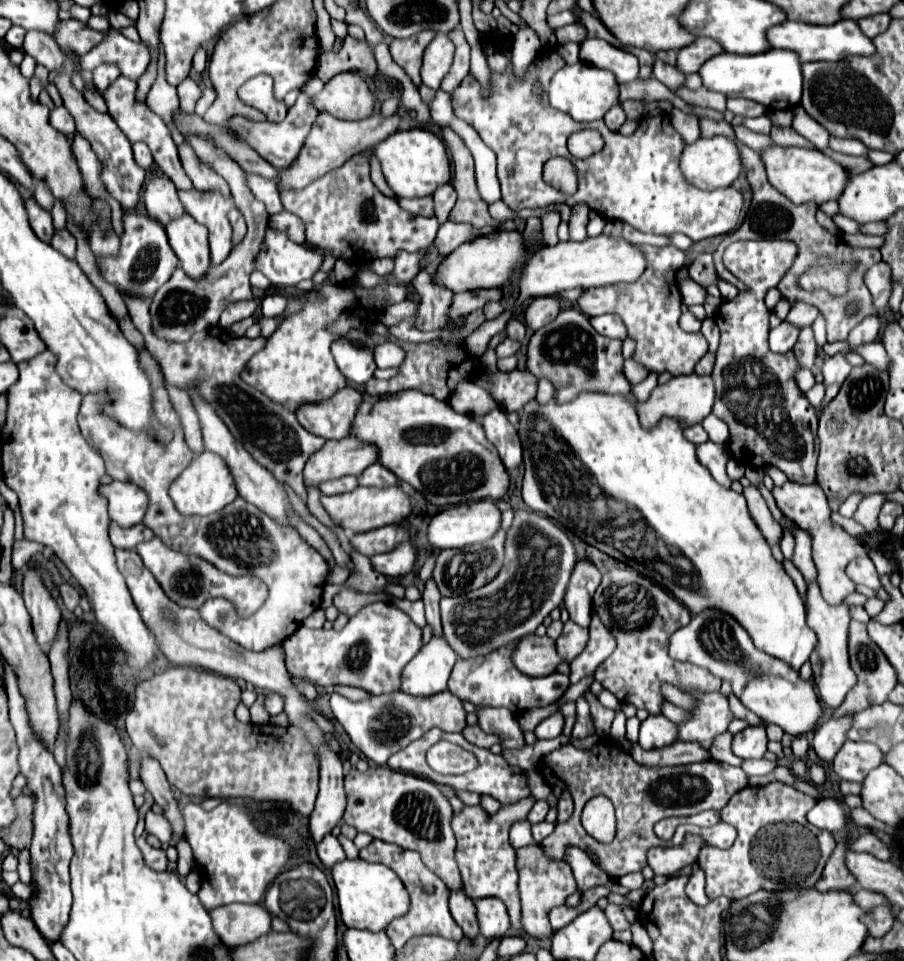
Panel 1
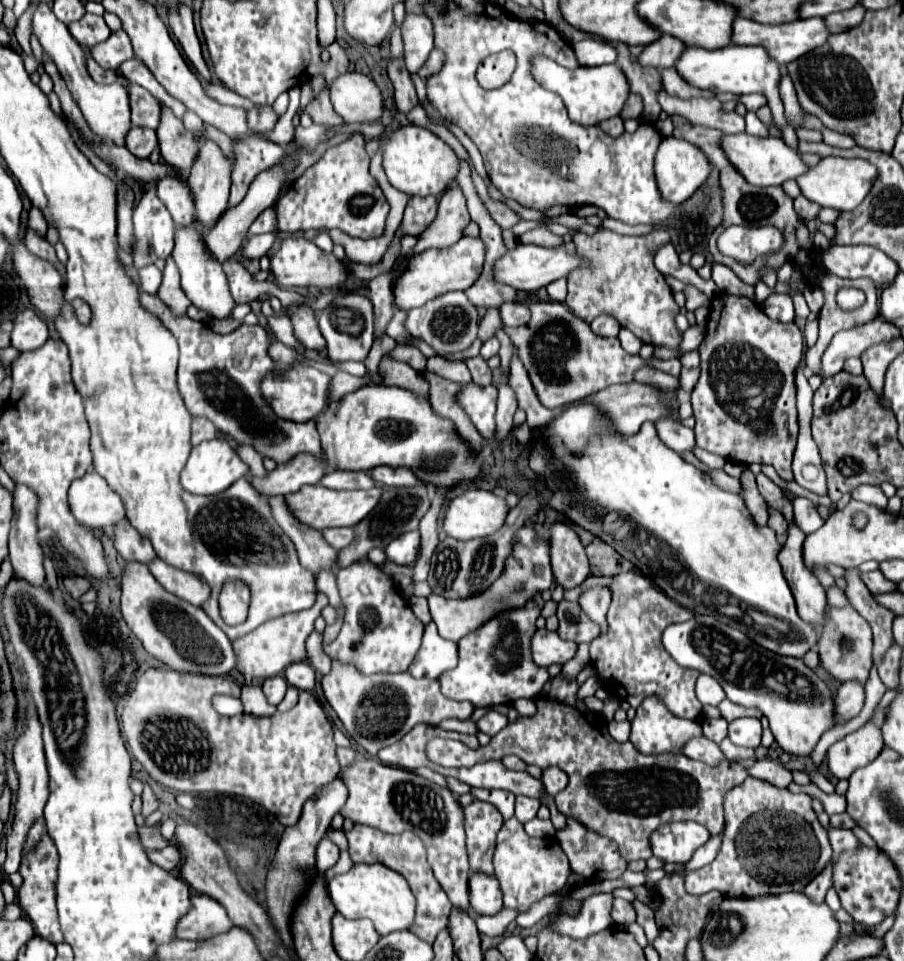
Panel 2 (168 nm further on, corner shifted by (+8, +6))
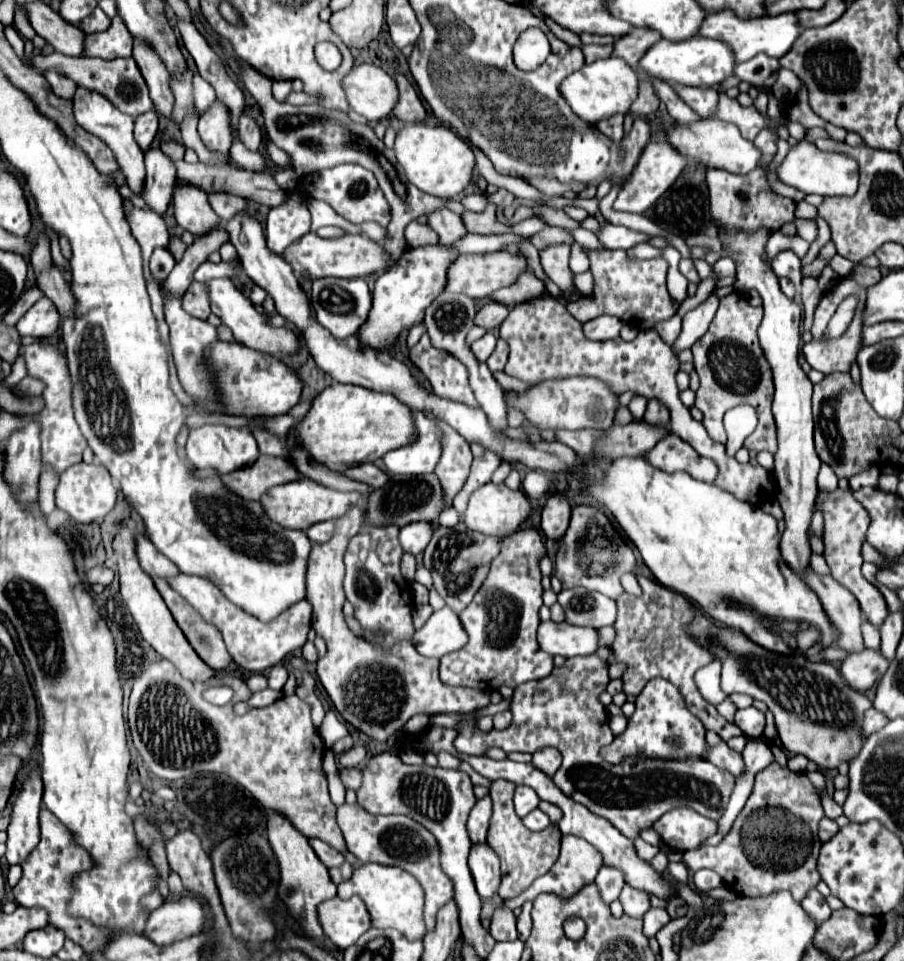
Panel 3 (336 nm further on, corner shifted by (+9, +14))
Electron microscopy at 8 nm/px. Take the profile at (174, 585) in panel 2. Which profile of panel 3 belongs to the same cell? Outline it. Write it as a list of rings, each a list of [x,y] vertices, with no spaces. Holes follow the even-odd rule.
[[[177,574],[177,576],[167,578],[167,584],[175,592],[179,592],[191,606],[195,606],[195,610],[199,610],[203,618],[207,618],[211,624],[215,624],[221,630],[225,646],[233,662],[249,672],[265,672],[273,668],[275,664],[281,664],[287,658],[287,654],[293,654],[295,650],[303,648],[303,644],[307,642],[307,634],[311,628],[311,612],[313,612],[307,600],[293,604],[271,622],[261,622],[255,616],[245,614],[237,606],[229,604],[227,598],[207,578],[191,576],[191,574]]]

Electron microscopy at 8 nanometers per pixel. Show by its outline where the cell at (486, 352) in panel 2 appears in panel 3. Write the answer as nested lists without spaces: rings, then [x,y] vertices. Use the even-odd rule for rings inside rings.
[[[487,332],[483,338],[479,338],[477,342],[471,344],[471,350],[473,350],[475,356],[479,358],[479,362],[485,362],[485,360],[491,356],[491,352],[495,350],[495,342],[497,342],[495,334]]]

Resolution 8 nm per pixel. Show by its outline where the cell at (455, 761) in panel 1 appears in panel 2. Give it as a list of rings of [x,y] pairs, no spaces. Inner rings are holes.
[[[564,674],[552,676],[546,684],[544,690],[534,698],[536,704],[536,714],[534,716],[518,716],[516,722],[508,724],[504,730],[500,730],[488,746],[480,746],[478,750],[468,748],[466,744],[458,740],[446,740],[446,738],[434,738],[428,744],[428,758],[440,766],[474,766],[480,762],[490,762],[490,760],[500,760],[508,754],[516,754],[520,760],[526,764],[534,764],[538,768],[548,768],[548,766],[558,766],[568,774],[568,786],[560,790],[560,794],[554,796],[554,802],[558,810],[564,816],[574,816],[578,822],[582,822],[586,828],[614,840],[626,862],[632,860],[648,860],[652,856],[650,850],[650,834],[666,822],[676,820],[674,816],[690,816],[690,820],[700,822],[702,826],[708,828],[710,834],[718,834],[724,826],[724,792],[728,792],[732,786],[740,784],[746,780],[748,772],[740,762],[722,762],[716,768],[706,766],[704,762],[696,762],[684,754],[660,754],[660,756],[646,756],[640,754],[630,742],[616,742],[606,728],[606,718],[600,714],[594,714],[586,708],[584,700],[576,696],[578,692],[578,682],[576,678],[566,678]],[[614,748],[628,748],[628,756],[624,752],[614,750]]]

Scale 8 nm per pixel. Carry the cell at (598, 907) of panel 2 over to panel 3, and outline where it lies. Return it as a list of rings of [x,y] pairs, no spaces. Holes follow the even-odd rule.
[[[601,866],[595,884],[599,888],[601,900],[605,904],[611,904],[613,900],[617,900],[617,896],[621,894],[621,888],[625,886],[623,882],[623,874],[619,874],[619,870],[611,870],[609,866]]]

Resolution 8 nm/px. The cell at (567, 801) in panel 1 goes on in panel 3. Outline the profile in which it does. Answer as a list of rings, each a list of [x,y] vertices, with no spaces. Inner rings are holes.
[[[555,748],[539,750],[539,752],[533,754],[533,764],[535,764],[541,772],[545,772],[547,776],[553,776],[553,774],[559,770],[559,766],[561,766],[561,754],[559,754],[559,750],[555,750]]]

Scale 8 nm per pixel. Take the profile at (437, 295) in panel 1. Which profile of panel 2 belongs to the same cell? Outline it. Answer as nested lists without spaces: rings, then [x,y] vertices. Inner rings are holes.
[[[448,292],[442,298],[436,298],[420,308],[414,308],[408,312],[406,328],[412,332],[412,336],[424,340],[434,354],[460,354],[472,346],[478,332],[478,310],[468,302],[464,292]]]

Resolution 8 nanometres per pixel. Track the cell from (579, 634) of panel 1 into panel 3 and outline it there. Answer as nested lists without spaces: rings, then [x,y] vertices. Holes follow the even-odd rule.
[[[585,588],[561,590],[559,604],[565,612],[565,620],[573,626],[603,628],[615,622],[615,602],[599,592],[589,592]]]

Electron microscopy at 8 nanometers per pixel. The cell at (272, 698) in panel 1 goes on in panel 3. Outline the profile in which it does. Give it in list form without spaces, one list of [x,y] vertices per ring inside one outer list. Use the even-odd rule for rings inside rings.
[[[283,664],[273,666],[273,668],[269,670],[269,674],[267,674],[267,680],[269,680],[269,688],[279,692],[279,690],[285,686],[285,682],[287,682],[287,668],[285,668]]]

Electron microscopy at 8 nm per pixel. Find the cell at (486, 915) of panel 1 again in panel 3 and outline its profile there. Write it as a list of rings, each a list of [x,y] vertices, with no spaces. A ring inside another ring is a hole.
[[[471,846],[469,854],[469,868],[477,886],[479,896],[491,898],[497,894],[497,888],[501,884],[501,870],[499,870],[499,858],[495,852],[485,846]]]

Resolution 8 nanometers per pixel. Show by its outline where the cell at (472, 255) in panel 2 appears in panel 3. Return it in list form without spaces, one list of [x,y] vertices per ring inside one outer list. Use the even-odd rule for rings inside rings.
[[[421,246],[421,248],[409,248],[403,252],[403,258],[399,258],[399,262],[395,262],[395,266],[389,266],[375,282],[375,290],[373,290],[373,308],[371,314],[367,318],[367,326],[363,326],[363,330],[359,330],[359,338],[367,338],[367,346],[375,346],[377,350],[387,350],[395,338],[399,336],[401,330],[411,328],[413,324],[419,324],[423,320],[423,310],[445,290],[447,286],[447,272],[449,266],[459,258],[459,252],[453,246]]]

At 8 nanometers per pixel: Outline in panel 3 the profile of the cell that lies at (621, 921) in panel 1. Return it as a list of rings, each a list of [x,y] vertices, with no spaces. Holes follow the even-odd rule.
[[[625,886],[621,890],[619,902],[623,904],[623,910],[631,918],[643,918],[643,914],[651,908],[649,906],[649,894],[643,890],[635,890],[631,886]]]

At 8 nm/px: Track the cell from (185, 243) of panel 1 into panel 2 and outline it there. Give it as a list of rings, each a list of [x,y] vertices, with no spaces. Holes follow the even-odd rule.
[[[194,226],[176,228],[174,260],[176,260],[176,266],[178,266],[180,276],[182,276],[182,290],[186,292],[190,302],[196,308],[208,312],[216,320],[234,320],[232,310],[234,310],[236,302],[234,302],[234,298],[230,294],[228,280],[226,280],[226,274],[222,270],[222,264],[216,262],[208,254],[208,250],[206,250],[206,246],[204,246],[204,242],[202,242],[202,238],[200,238],[200,234],[198,234],[198,230]]]

